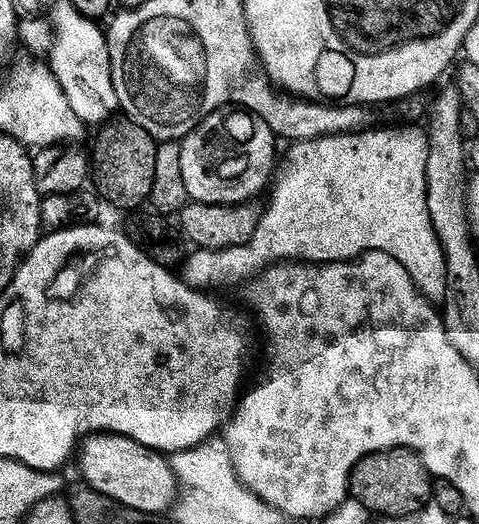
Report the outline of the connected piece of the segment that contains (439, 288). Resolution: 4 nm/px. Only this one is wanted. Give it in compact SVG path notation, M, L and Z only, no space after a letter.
M414 128L400 132L370 132L318 136L295 140L286 152L286 165L281 165L273 185L270 205L262 208L262 217L252 230L252 238L231 248L194 248L183 259L180 275L189 288L213 289L213 284L226 284L233 276L257 274L275 262L325 262L353 260L360 252L380 250L392 254L412 278L412 282L432 302L443 299L442 247L437 235L428 226L426 211L426 154L427 137Z

